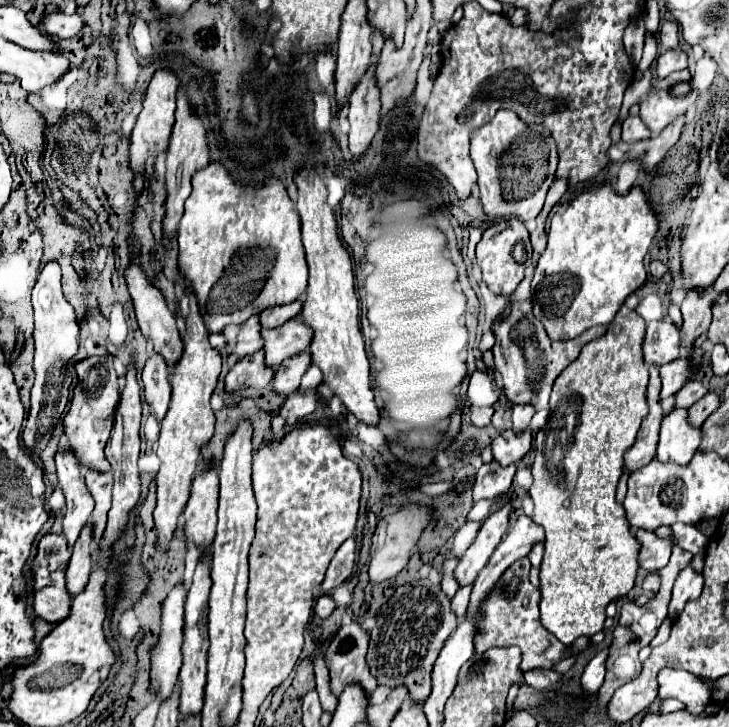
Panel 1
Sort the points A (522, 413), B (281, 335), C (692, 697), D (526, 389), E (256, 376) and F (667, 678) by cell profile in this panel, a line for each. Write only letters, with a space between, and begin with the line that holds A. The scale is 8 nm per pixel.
A
B
C F
D
E

